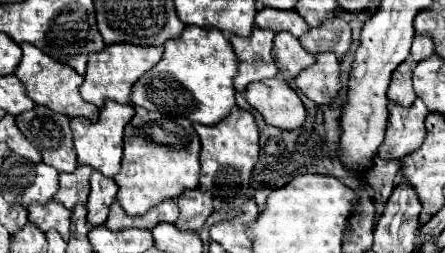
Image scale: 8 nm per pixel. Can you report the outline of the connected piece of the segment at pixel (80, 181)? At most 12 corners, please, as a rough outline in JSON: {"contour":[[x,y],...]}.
{"contour":[[88,165],[60,173],[54,199],[68,209],[86,203],[90,193]]}

